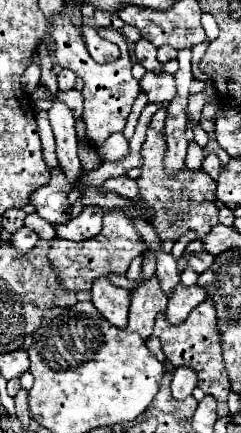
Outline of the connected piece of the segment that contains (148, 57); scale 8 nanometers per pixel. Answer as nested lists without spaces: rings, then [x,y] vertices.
[[[140,39],[140,41],[136,43],[134,55],[136,55],[138,63],[140,63],[146,71],[152,71],[152,73],[162,73],[162,71],[164,71],[164,65],[156,59],[156,47],[154,47],[150,41]]]

